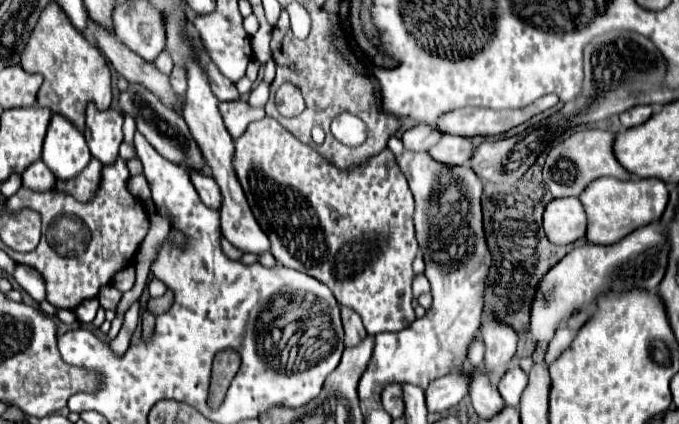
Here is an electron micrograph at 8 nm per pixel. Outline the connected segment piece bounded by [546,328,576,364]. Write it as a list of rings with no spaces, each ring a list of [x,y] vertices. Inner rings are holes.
[[[560,328],[558,332],[556,332],[556,336],[554,336],[554,340],[550,342],[550,346],[548,346],[548,354],[546,354],[546,362],[550,364],[554,358],[558,358],[560,356],[560,352],[566,348],[566,346],[570,346],[570,342],[574,340],[574,330],[570,330],[570,328]]]

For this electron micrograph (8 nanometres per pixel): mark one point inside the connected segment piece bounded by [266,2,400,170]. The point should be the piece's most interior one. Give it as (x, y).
(329, 86)

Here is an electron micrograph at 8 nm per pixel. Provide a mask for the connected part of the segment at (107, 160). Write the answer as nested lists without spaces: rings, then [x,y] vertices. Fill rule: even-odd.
[[[90,102],[86,106],[84,136],[94,158],[102,164],[112,164],[118,158],[118,146],[122,144],[122,114],[114,108],[96,110]]]

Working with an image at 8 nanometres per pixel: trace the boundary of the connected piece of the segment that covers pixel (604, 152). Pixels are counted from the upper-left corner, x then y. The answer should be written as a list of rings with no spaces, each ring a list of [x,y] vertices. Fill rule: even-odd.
[[[580,130],[572,136],[568,136],[564,142],[554,146],[544,164],[544,182],[550,188],[554,198],[564,196],[580,196],[590,182],[602,178],[602,176],[614,176],[618,180],[630,180],[632,174],[618,162],[614,154],[614,140],[616,134],[610,130]]]

